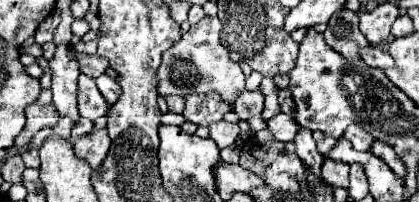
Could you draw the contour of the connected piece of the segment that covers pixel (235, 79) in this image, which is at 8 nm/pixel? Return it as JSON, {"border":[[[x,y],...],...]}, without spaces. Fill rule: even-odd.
{"border":[[[204,17],[196,25],[190,27],[188,33],[182,35],[178,43],[174,43],[168,51],[162,53],[162,65],[158,69],[158,95],[208,95],[216,91],[226,103],[238,99],[244,91],[244,73],[238,63],[230,59],[230,53],[220,45],[220,19],[218,17]]]}

